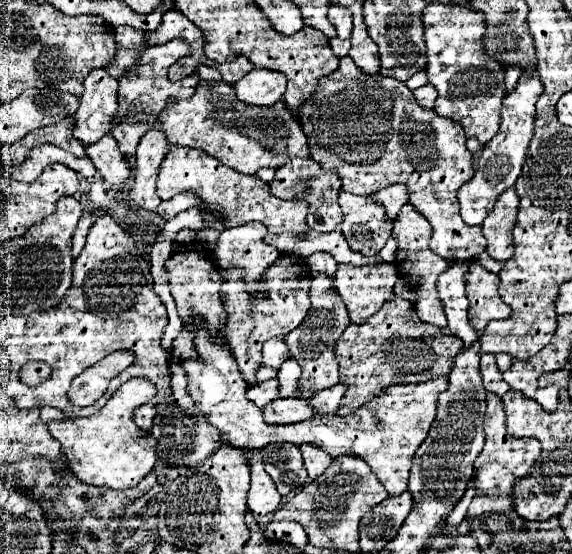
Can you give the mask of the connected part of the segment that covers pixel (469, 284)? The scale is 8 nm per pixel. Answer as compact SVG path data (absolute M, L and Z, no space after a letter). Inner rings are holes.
M472 262L470 272L466 276L466 296L470 300L468 318L476 330L482 330L494 318L508 318L510 306L502 302L498 286L498 274L492 274L480 264Z

